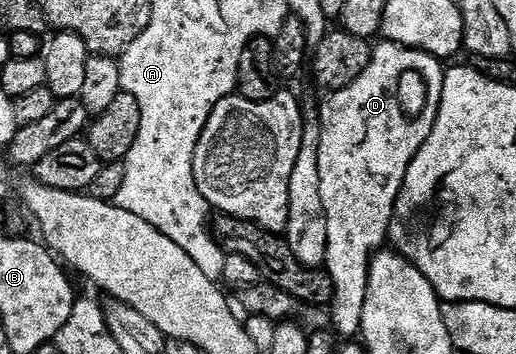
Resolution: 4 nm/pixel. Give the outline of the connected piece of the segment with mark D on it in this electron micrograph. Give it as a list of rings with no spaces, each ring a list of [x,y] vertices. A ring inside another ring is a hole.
[[[389,42],[379,43],[371,54],[371,64],[351,85],[346,89],[340,89],[329,97],[326,105],[321,105],[320,119],[322,122],[322,133],[320,134],[320,152],[318,154],[318,165],[320,166],[320,199],[324,201],[324,214],[328,218],[328,258],[326,259],[325,270],[332,278],[334,287],[334,301],[329,305],[328,311],[332,321],[332,328],[339,337],[357,337],[362,330],[362,319],[364,318],[364,298],[368,298],[368,274],[370,273],[370,262],[374,259],[374,253],[379,251],[387,243],[390,235],[390,223],[394,217],[394,207],[398,201],[398,195],[402,189],[404,178],[408,174],[408,166],[412,158],[424,146],[428,134],[432,134],[434,123],[438,117],[440,106],[440,94],[444,86],[444,64],[434,56],[426,52],[418,52],[414,48],[403,48],[401,44]],[[414,80],[414,96],[406,100],[406,83]]]

